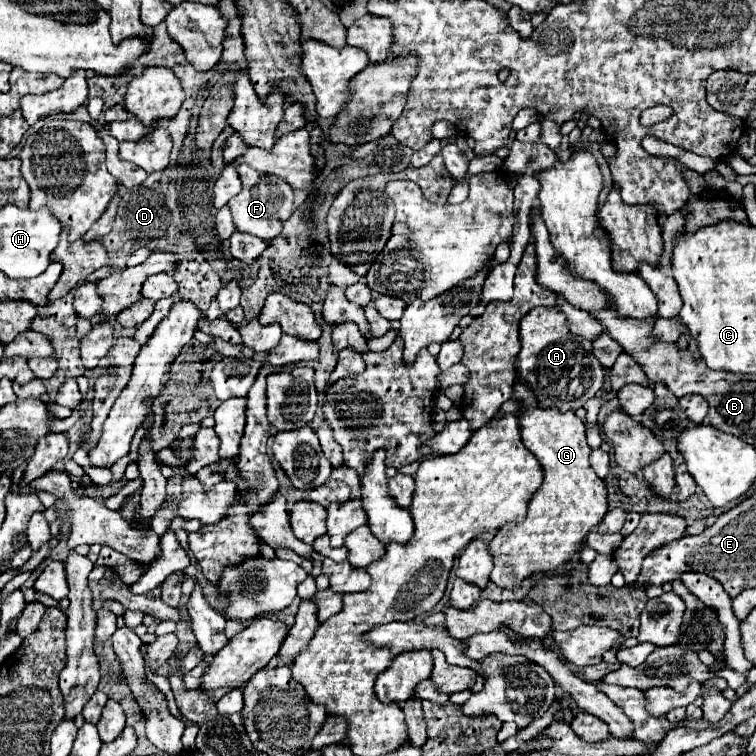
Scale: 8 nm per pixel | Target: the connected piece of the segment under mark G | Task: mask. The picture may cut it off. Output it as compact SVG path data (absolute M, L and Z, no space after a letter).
M517 378L513 398L521 404L517 418L521 440L525 448L539 460L543 468L543 484L533 494L527 518L519 524L511 522L499 528L497 536L489 542L493 556L491 582L499 588L517 588L521 582L545 570L555 570L567 562L575 550L581 548L585 536L599 526L607 514L607 488L605 482L591 470L585 440L585 424L573 412L559 412L555 408L541 408L529 386Z

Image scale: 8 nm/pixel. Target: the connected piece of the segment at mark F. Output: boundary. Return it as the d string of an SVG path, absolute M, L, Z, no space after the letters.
M241 164L237 168L237 172L239 172L239 178L243 182L243 190L235 198L231 198L229 204L227 204L231 208L231 212L233 212L233 220L235 220L237 230L253 234L253 236L257 236L261 240L273 240L275 236L281 234L283 222L295 210L291 186L285 180L281 180L277 176L271 176L271 174L257 172L247 164Z

